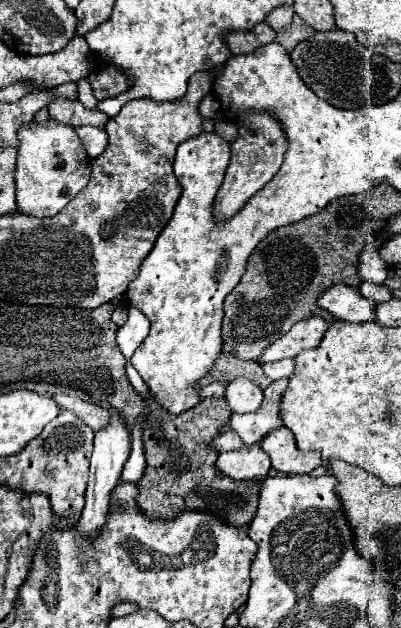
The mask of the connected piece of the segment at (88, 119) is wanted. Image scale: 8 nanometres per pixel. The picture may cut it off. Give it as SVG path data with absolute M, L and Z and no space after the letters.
M54 97L54 101L48 105L48 113L54 121L70 125L70 127L82 127L82 125L94 125L94 127L104 127L106 121L110 119L106 113L100 113L98 109L90 111L84 109L80 101L70 101L66 97Z

